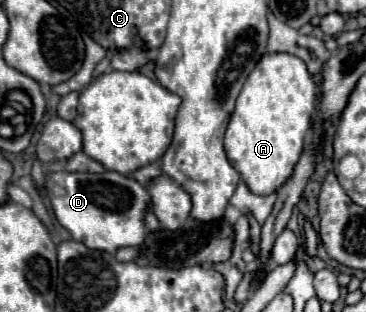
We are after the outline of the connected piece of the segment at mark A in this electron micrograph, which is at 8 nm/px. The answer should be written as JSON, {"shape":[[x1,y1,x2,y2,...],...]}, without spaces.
{"shape":[[264,53,238,95,224,137,228,161,242,175,252,193,274,193,292,175,294,165,302,155,304,135,310,129,314,109,316,83,304,67,304,61,296,59,296,55]]}

